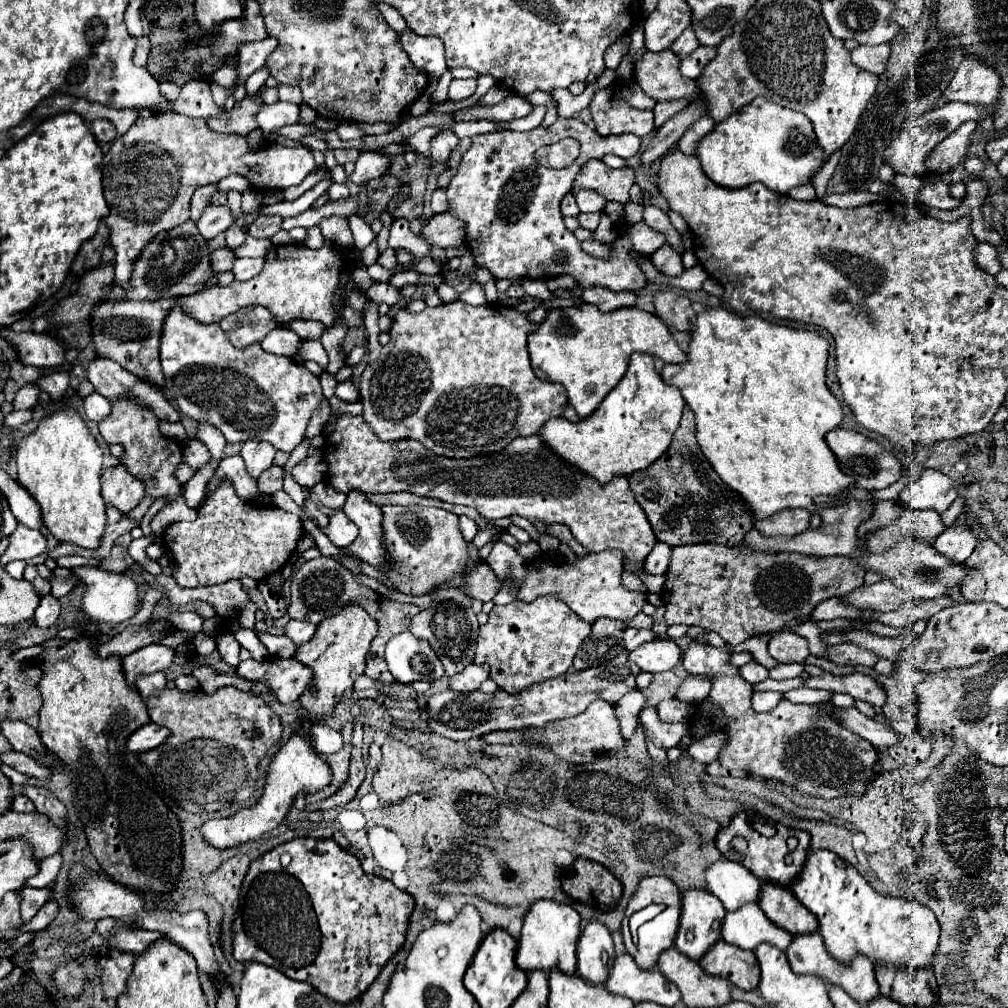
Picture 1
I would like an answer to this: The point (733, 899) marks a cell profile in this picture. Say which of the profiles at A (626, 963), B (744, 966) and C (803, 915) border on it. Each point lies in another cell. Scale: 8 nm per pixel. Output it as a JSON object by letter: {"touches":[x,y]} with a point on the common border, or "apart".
{"A":"apart","B":"apart","C":{"touches":[759,893]}}

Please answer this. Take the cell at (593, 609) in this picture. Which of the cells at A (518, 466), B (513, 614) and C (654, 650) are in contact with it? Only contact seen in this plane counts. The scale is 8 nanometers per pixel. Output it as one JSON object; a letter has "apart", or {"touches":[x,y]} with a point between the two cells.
{"A":{"touches":[610,548]},"B":{"touches":[561,600]},"C":"apart"}

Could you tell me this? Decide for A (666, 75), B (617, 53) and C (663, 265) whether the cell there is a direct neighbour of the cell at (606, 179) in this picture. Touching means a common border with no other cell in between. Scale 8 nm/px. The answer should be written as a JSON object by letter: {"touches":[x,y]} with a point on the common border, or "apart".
{"A":"apart","B":"apart","C":"apart"}

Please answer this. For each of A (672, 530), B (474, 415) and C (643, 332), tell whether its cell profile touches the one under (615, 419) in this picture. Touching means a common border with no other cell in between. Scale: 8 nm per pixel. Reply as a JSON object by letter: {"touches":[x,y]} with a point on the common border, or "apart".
{"A":{"touches":[666,450]},"B":{"touches":[547,421]},"C":{"touches":[619,380]}}

